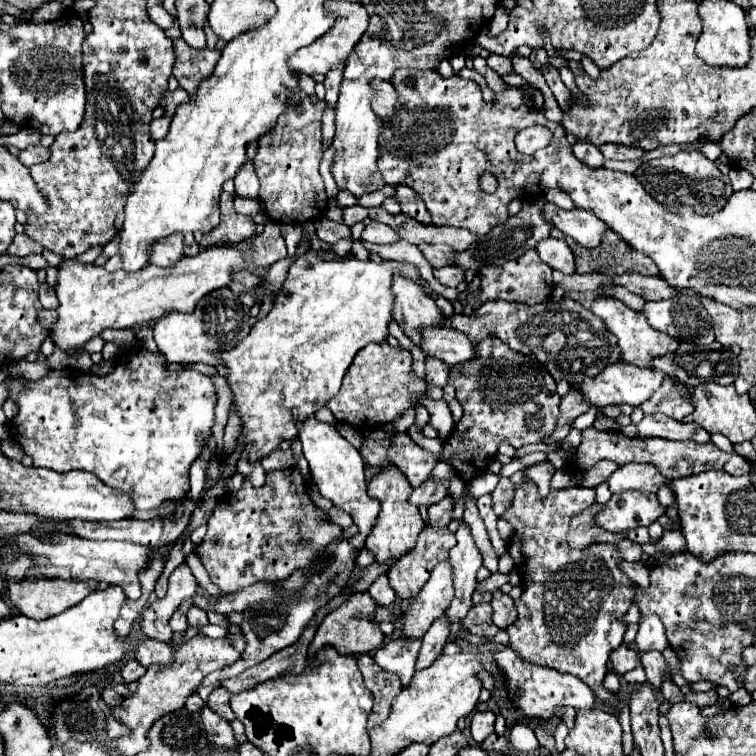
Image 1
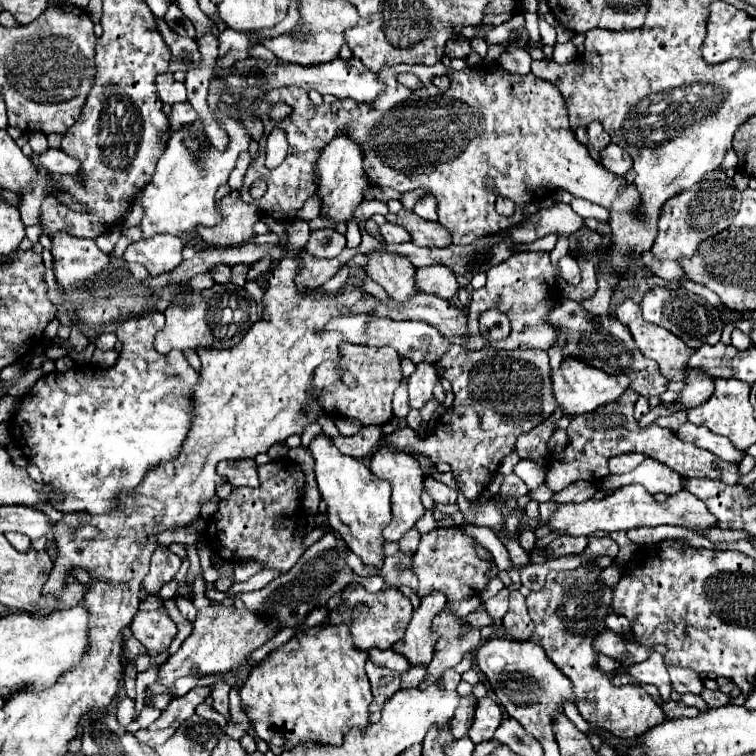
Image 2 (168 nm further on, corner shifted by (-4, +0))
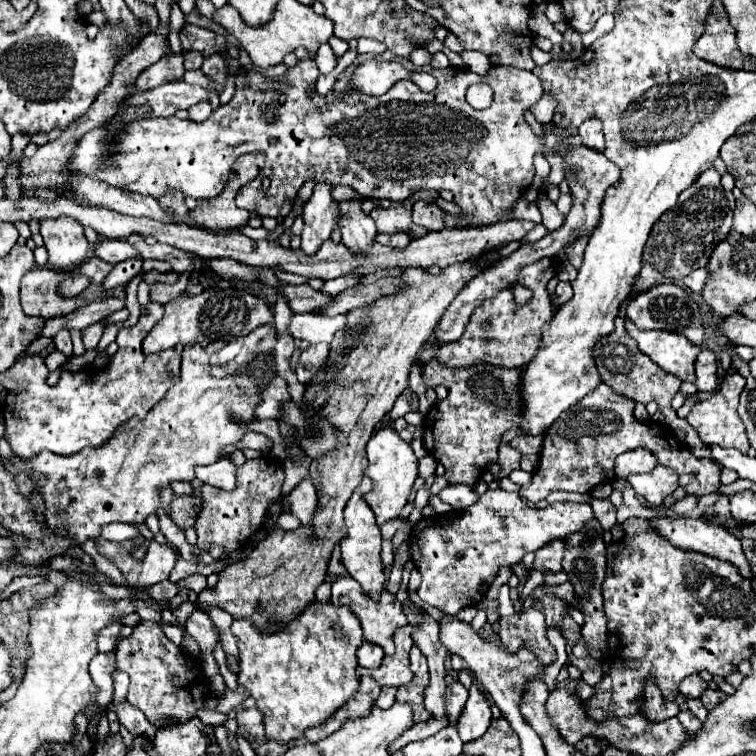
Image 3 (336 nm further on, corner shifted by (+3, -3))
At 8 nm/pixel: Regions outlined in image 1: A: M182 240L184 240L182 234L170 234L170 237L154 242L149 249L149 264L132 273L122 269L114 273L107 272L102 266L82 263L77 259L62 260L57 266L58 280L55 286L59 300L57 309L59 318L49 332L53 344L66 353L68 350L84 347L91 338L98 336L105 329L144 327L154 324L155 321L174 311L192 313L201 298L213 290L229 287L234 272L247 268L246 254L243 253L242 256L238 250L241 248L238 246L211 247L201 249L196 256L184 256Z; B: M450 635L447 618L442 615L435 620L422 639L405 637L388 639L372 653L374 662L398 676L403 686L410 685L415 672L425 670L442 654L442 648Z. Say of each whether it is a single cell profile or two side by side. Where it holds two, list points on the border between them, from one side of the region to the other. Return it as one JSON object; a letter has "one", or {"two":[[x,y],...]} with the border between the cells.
{"A":{"two":[[183,255],[175,263],[165,267],[149,263]]},"B":{"two":[[421,639],[414,665],[417,670]]}}

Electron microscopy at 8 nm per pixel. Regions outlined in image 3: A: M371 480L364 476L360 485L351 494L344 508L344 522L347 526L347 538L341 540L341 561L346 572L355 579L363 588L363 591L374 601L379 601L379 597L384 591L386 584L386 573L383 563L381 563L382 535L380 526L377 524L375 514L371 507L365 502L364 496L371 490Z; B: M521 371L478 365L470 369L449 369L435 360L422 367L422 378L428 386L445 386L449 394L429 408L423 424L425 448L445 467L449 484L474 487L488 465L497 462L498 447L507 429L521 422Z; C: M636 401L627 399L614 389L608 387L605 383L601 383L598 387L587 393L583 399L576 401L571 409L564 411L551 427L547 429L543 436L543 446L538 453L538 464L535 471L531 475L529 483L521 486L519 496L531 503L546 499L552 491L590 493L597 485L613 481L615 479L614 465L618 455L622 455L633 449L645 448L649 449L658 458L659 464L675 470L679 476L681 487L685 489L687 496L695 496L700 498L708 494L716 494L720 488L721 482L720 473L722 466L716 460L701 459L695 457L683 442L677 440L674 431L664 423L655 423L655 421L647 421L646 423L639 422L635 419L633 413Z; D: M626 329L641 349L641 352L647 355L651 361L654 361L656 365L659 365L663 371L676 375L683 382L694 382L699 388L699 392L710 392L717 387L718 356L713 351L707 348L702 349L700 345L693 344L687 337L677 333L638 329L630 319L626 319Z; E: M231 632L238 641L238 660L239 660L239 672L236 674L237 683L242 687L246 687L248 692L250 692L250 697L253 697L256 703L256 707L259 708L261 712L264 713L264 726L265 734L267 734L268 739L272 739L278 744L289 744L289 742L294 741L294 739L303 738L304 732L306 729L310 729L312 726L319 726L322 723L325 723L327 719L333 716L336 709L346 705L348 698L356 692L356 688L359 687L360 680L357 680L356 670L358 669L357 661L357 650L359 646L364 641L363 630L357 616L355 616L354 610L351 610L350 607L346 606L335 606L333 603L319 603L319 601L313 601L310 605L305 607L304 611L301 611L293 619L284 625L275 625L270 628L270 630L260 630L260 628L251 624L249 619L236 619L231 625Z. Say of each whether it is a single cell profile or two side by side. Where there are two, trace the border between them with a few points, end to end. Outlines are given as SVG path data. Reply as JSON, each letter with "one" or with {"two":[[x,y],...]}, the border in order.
{"A":"one","B":"one","C":"one","D":{"two":[[702,349],[694,360],[694,382]]},"E":"one"}

